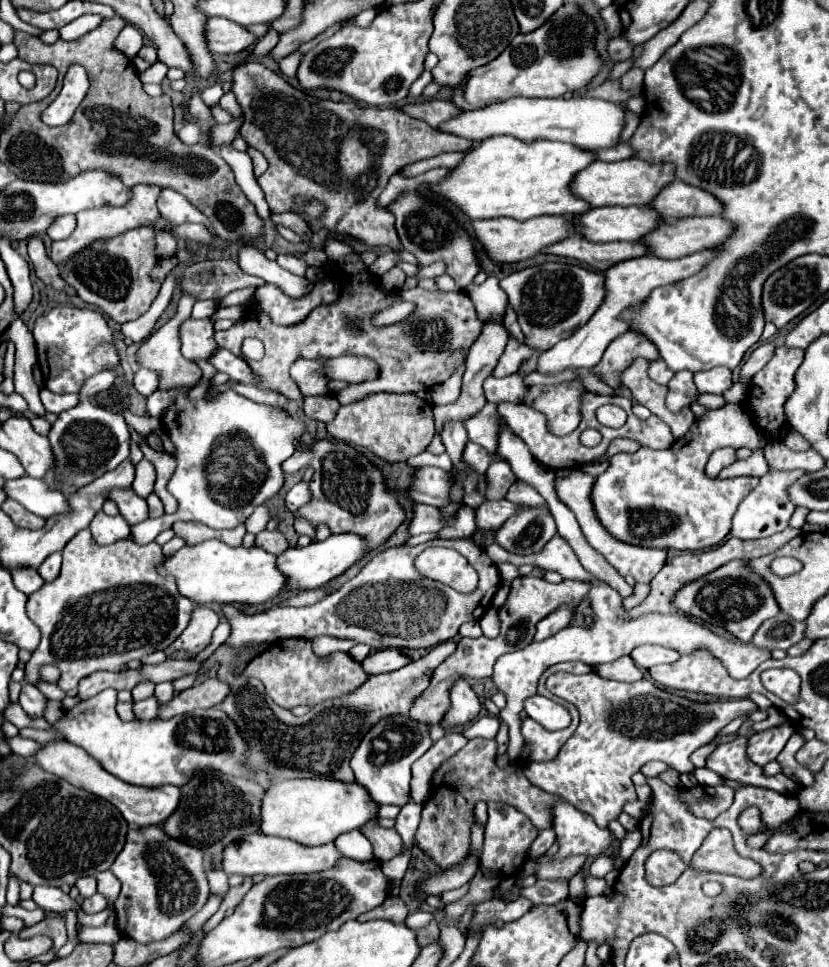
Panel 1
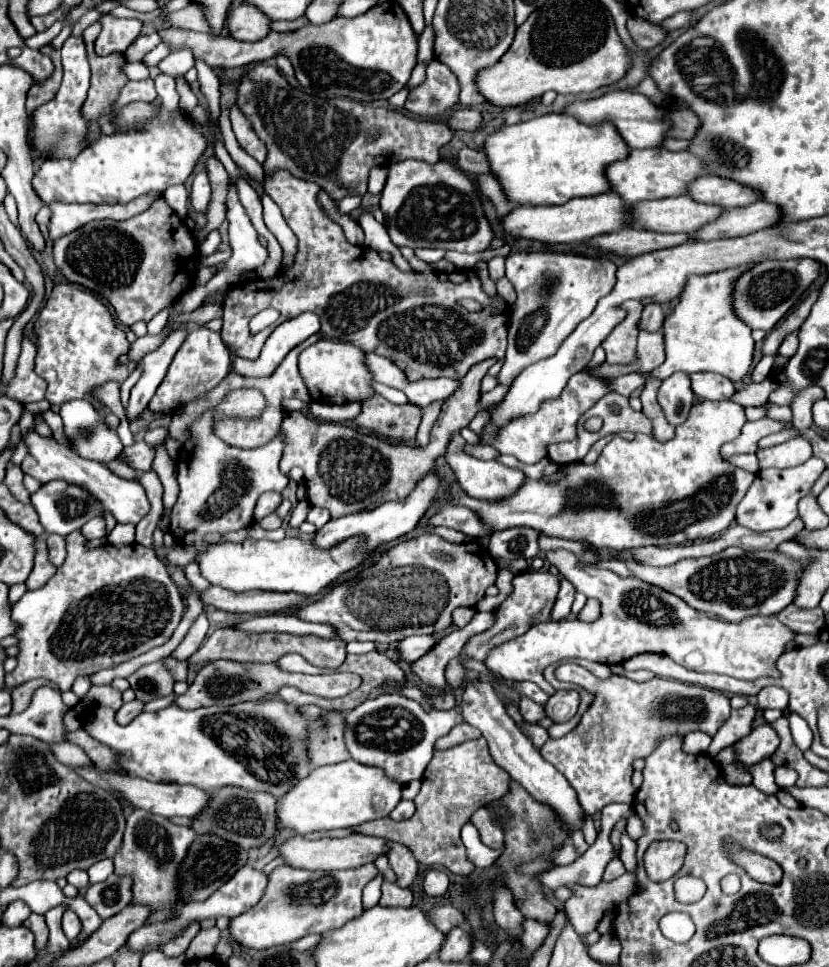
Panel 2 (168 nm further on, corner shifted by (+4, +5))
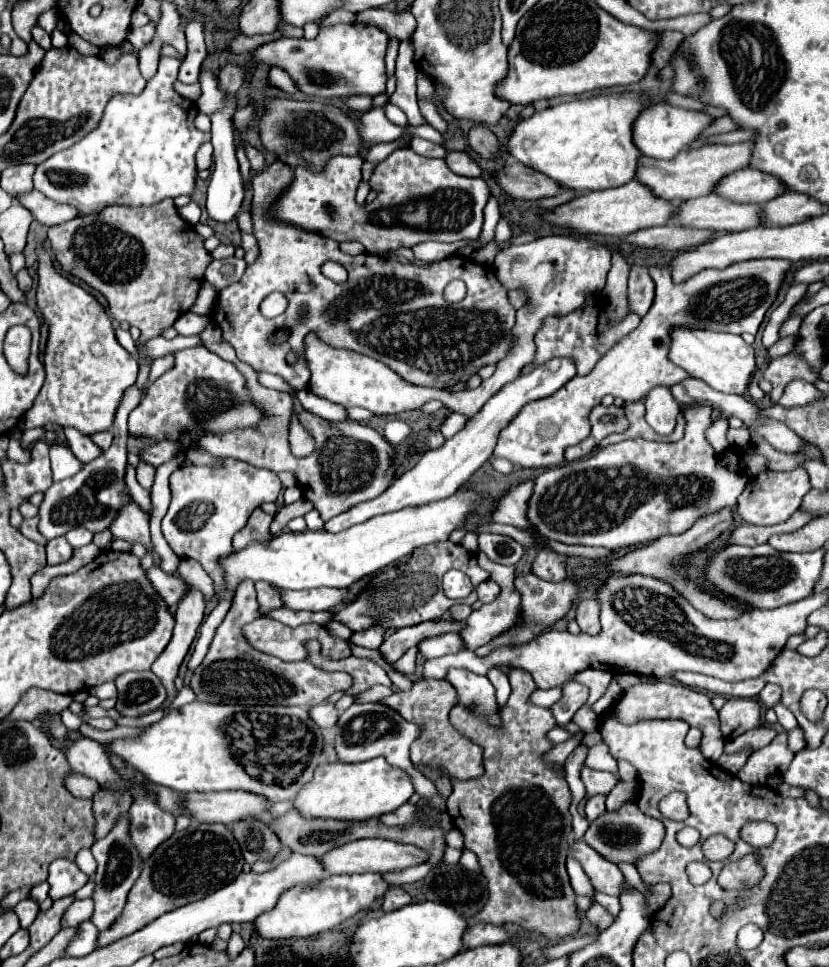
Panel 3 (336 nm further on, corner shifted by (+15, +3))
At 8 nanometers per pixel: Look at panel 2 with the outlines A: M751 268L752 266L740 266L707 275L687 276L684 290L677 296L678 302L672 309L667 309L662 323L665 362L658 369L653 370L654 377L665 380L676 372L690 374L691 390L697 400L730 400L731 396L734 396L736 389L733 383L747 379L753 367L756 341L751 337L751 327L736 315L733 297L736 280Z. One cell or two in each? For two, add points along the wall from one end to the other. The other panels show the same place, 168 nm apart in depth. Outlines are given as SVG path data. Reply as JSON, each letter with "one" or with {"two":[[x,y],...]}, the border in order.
{"A":{"two":[[690,374],[697,371],[713,371],[719,372],[734,381]]}}

